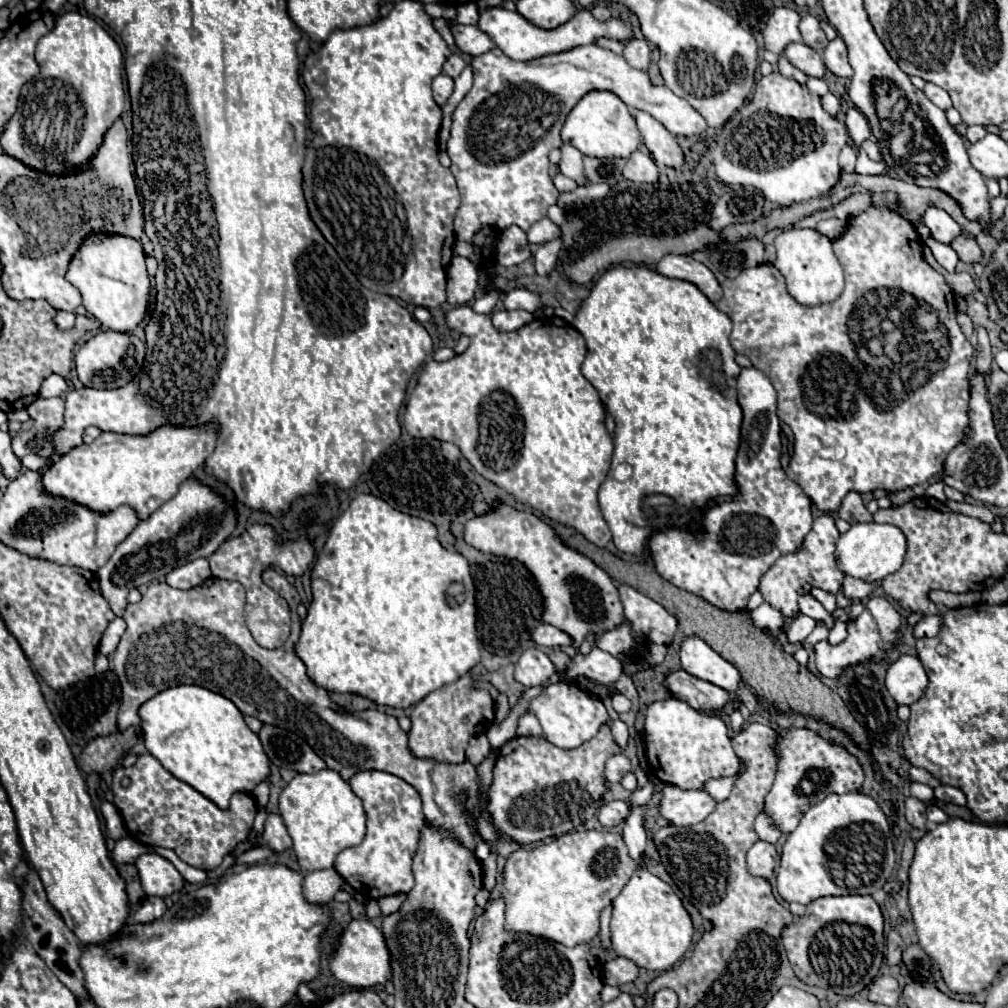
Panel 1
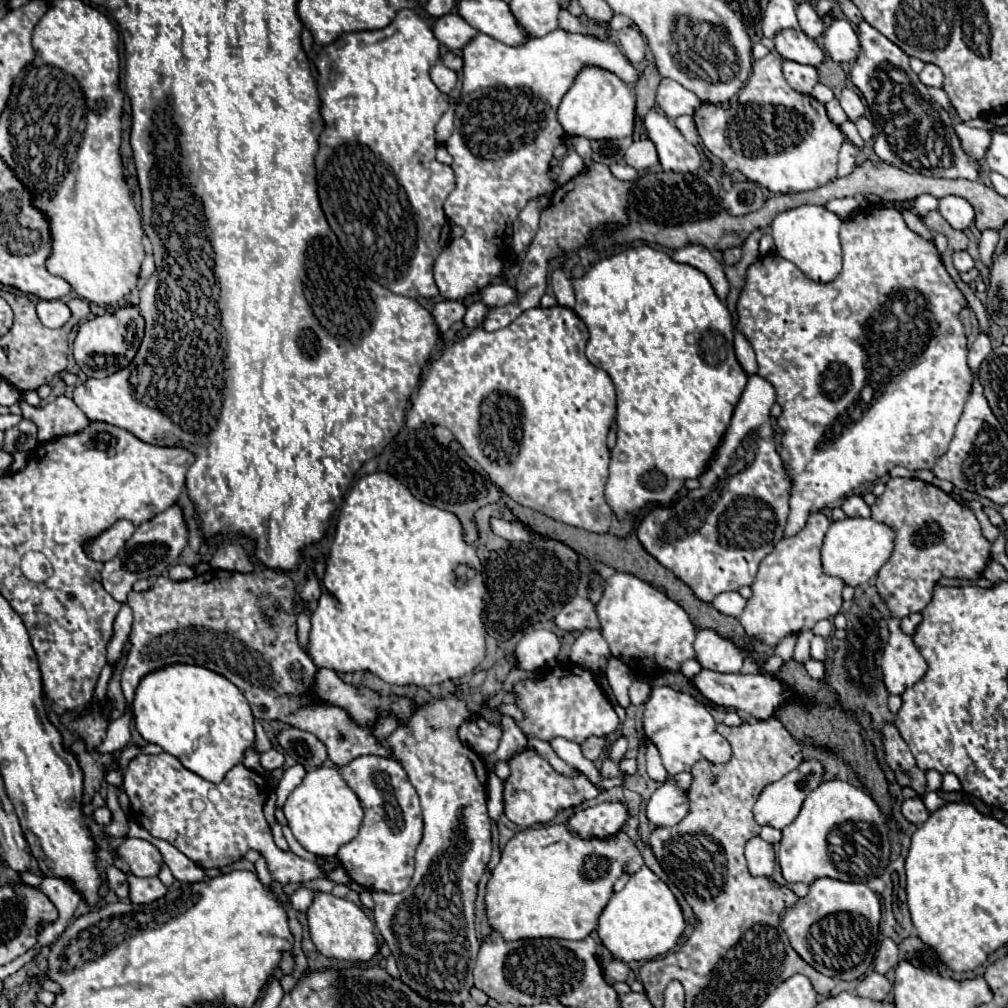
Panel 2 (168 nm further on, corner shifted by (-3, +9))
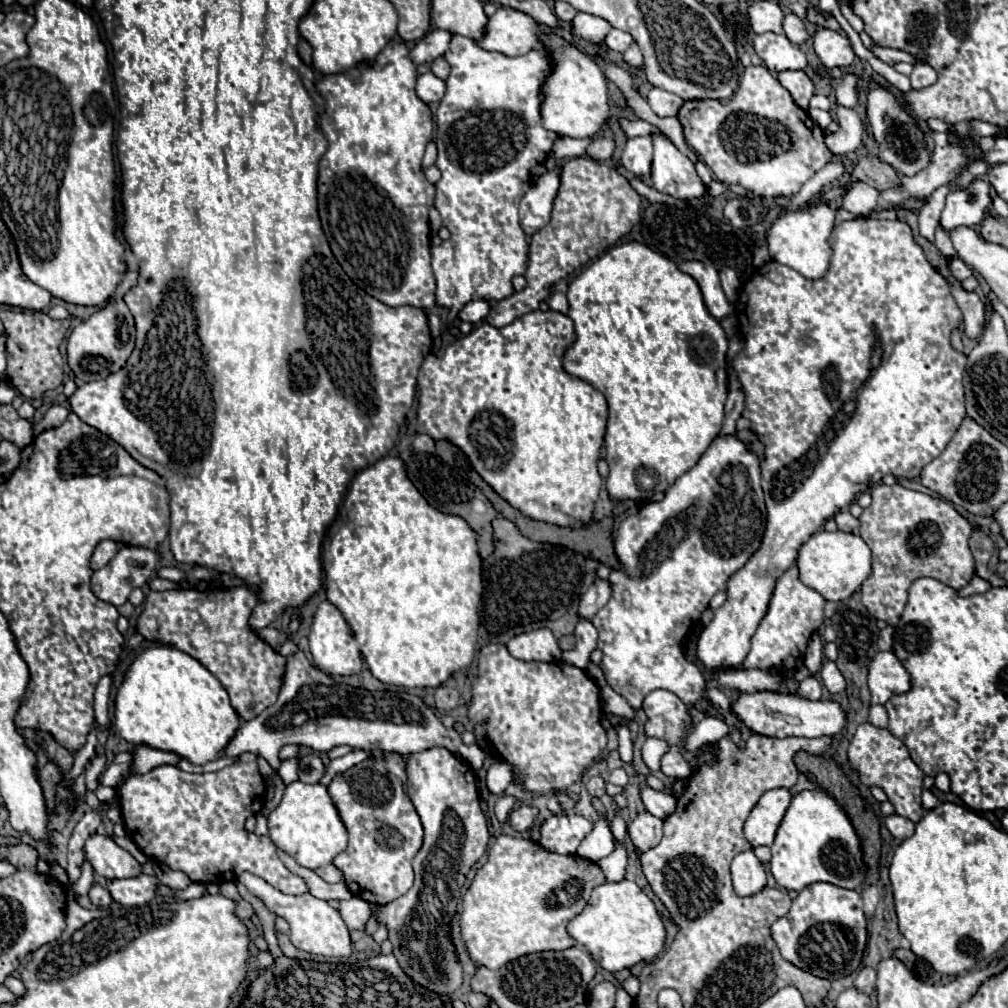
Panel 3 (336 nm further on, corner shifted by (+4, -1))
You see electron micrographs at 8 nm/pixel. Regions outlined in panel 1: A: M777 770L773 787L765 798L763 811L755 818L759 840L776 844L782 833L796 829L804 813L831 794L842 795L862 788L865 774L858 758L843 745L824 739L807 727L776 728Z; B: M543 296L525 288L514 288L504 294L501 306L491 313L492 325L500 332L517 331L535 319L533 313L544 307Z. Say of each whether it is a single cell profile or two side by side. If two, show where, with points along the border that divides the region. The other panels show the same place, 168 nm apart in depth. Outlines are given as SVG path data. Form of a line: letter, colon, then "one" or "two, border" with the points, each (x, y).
A: two, border (763, 811), (770, 817), (781, 833)
B: two, border (501, 306), (509, 310), (527, 310), (532, 314)

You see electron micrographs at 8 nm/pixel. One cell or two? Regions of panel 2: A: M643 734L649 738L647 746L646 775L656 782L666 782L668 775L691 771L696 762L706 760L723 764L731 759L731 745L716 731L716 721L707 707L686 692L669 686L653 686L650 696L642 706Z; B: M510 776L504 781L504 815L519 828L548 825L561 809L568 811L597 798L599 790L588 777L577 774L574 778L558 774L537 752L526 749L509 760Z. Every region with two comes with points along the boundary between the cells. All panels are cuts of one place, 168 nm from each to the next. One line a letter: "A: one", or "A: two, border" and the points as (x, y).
A: two, border (648, 740), (658, 750), (662, 765), (668, 774)
B: one

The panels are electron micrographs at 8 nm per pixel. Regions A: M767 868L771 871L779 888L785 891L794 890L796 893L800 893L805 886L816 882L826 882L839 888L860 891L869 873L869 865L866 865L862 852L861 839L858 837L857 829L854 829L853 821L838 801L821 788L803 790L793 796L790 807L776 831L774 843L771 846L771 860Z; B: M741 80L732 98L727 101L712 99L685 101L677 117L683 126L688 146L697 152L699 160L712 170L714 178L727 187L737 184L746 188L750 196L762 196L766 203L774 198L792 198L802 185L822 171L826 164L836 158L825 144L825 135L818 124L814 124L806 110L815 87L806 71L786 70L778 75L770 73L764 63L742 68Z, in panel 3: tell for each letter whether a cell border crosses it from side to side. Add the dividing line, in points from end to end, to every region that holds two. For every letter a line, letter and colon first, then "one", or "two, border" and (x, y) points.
A: one
B: two, border (776, 76), (777, 81), (791, 98), (805, 111)

